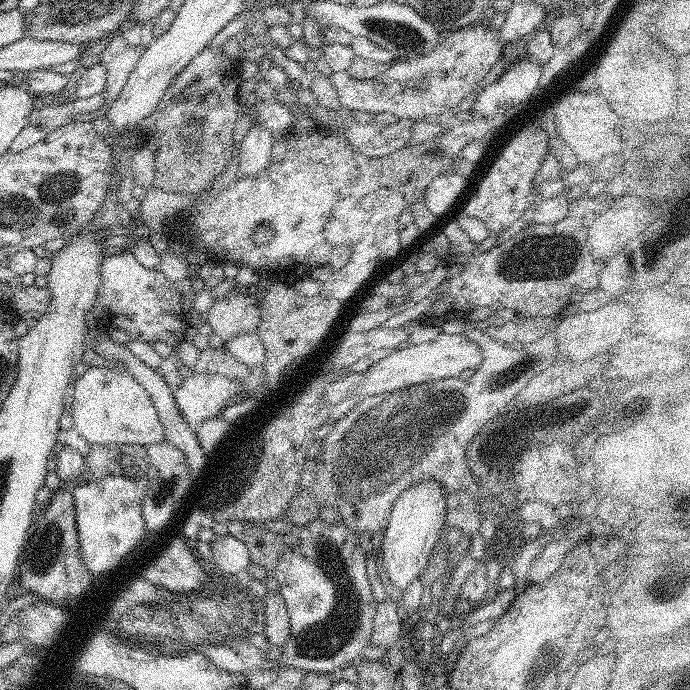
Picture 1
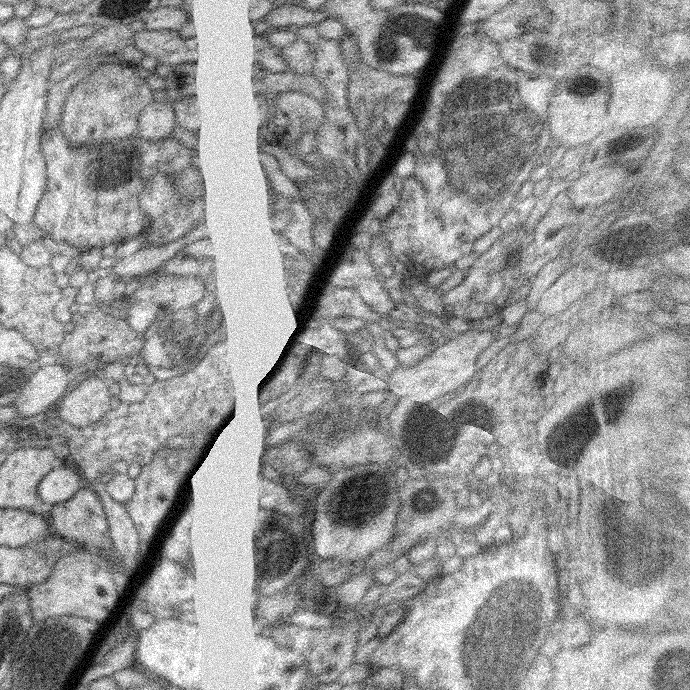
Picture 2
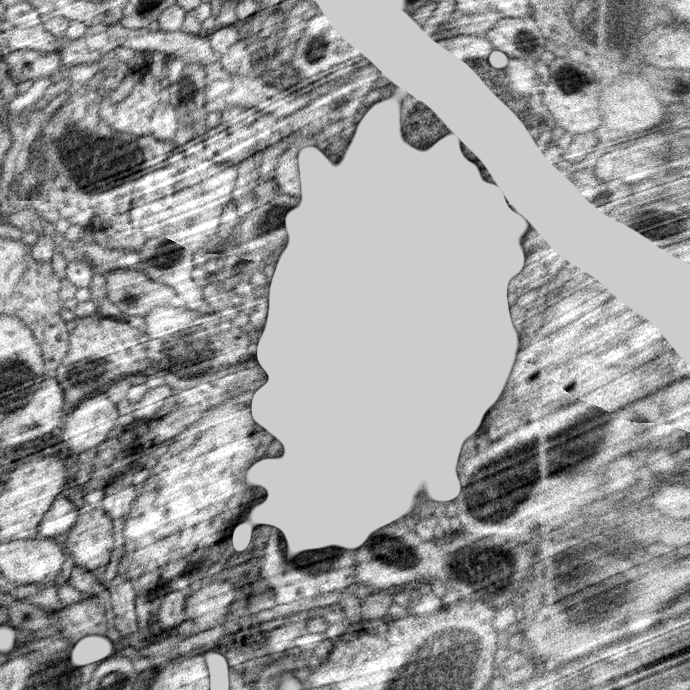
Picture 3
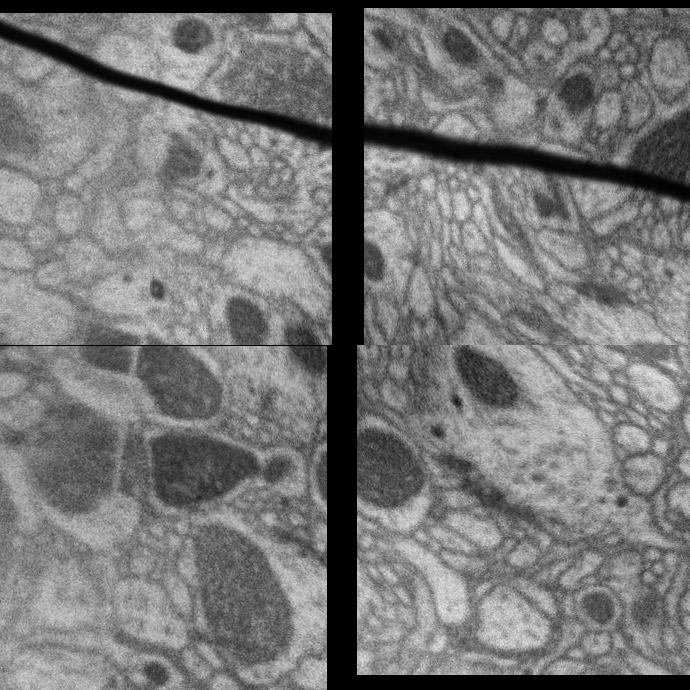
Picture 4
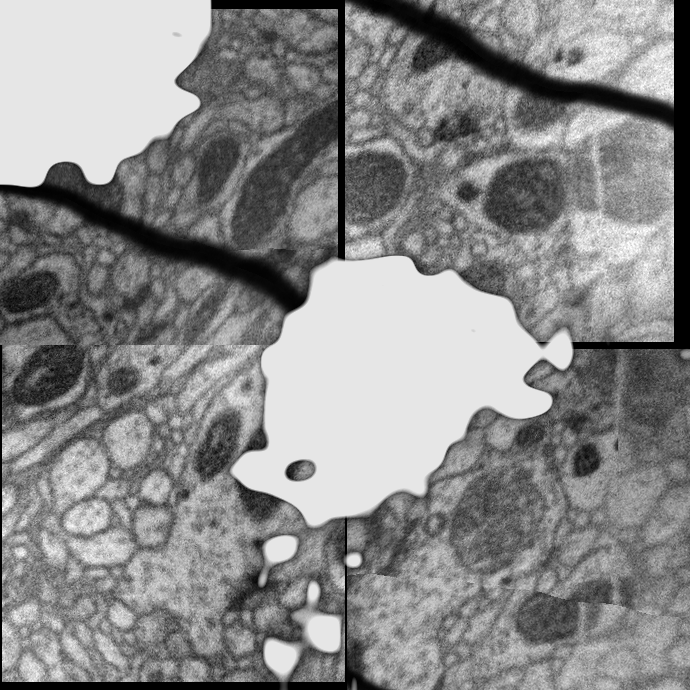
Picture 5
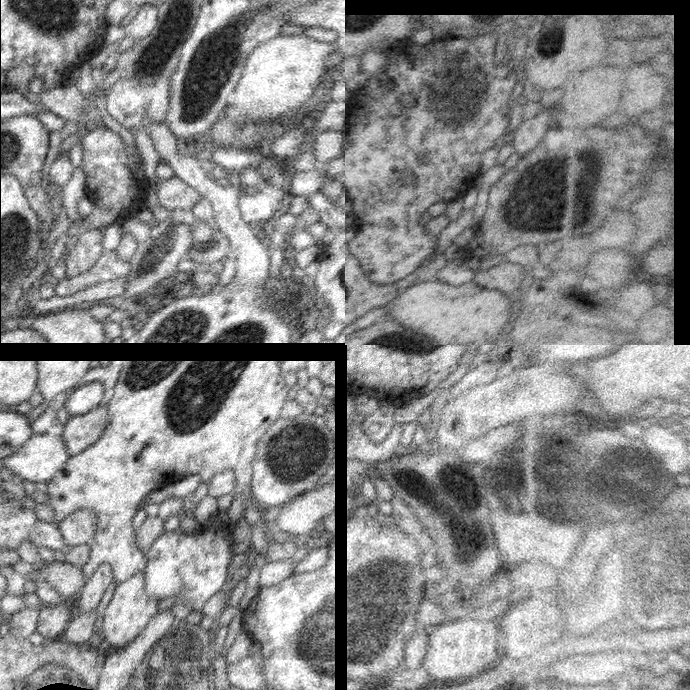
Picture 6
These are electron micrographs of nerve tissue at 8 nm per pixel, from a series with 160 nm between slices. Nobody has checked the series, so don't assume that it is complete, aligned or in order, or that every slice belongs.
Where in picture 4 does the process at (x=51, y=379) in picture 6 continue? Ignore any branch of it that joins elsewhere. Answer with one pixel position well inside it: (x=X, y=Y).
(x=653, y=385)

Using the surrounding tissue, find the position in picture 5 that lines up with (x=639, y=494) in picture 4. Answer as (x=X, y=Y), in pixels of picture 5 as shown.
(x=149, y=556)

